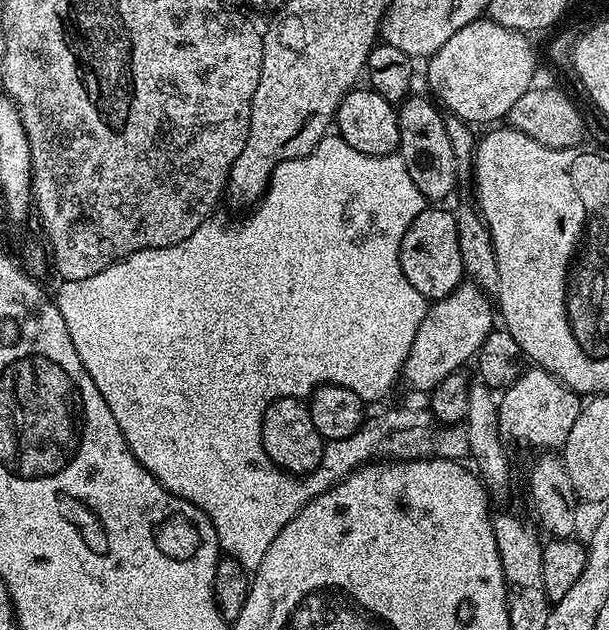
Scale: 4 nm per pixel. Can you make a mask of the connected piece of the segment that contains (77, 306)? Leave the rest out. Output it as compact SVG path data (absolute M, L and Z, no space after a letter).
M328 133L303 159L293 159L276 165L266 192L258 200L256 206L251 210L255 211L247 219L242 219L239 223L225 223L224 220L218 219L219 217L211 217L200 225L200 229L196 233L192 233L192 237L184 237L184 241L180 241L176 245L168 245L160 249L144 249L132 253L126 259L108 265L108 269L100 269L100 273L92 273L92 277L84 277L84 281L63 282L58 295L56 294L60 317L64 317L64 325L68 325L68 337L72 337L72 345L76 349L84 369L88 369L88 377L92 377L96 389L100 389L100 397L104 397L104 401L108 401L108 409L112 409L112 417L116 417L116 425L120 425L120 433L124 433L124 441L128 441L128 449L132 449L136 461L140 461L140 465L144 465L144 469L148 469L148 473L152 473L152 477L156 477L156 481L160 481L164 490L172 492L177 499L183 499L196 505L210 518L216 529L219 548L229 558L235 559L247 573L257 571L260 561L264 561L264 553L268 553L268 545L272 545L272 541L276 541L276 533L280 533L280 529L284 529L284 525L288 525L288 521L292 521L296 517L296 513L300 513L300 509L305 503L310 502L314 496L322 494L322 478L316 473L311 473L299 481L295 476L280 470L268 457L268 453L264 453L262 444L264 413L268 409L268 405L272 405L272 401L284 397L293 397L293 399L309 397L314 394L315 389L324 383L344 385L348 389L352 389L352 393L359 395L367 404L384 398L397 383L400 383L402 367L412 349L412 341L416 341L416 333L420 329L420 323L424 321L428 306L428 300L420 293L416 293L416 289L408 281L408 277L404 277L404 269L400 267L400 243L404 233L408 233L408 225L412 225L412 221L427 205L428 200L420 193L420 189L416 189L412 177L408 177L408 165L404 165L401 154L369 155L360 153L360 149L352 149L352 145L348 145L344 140L338 138L337 134Z

